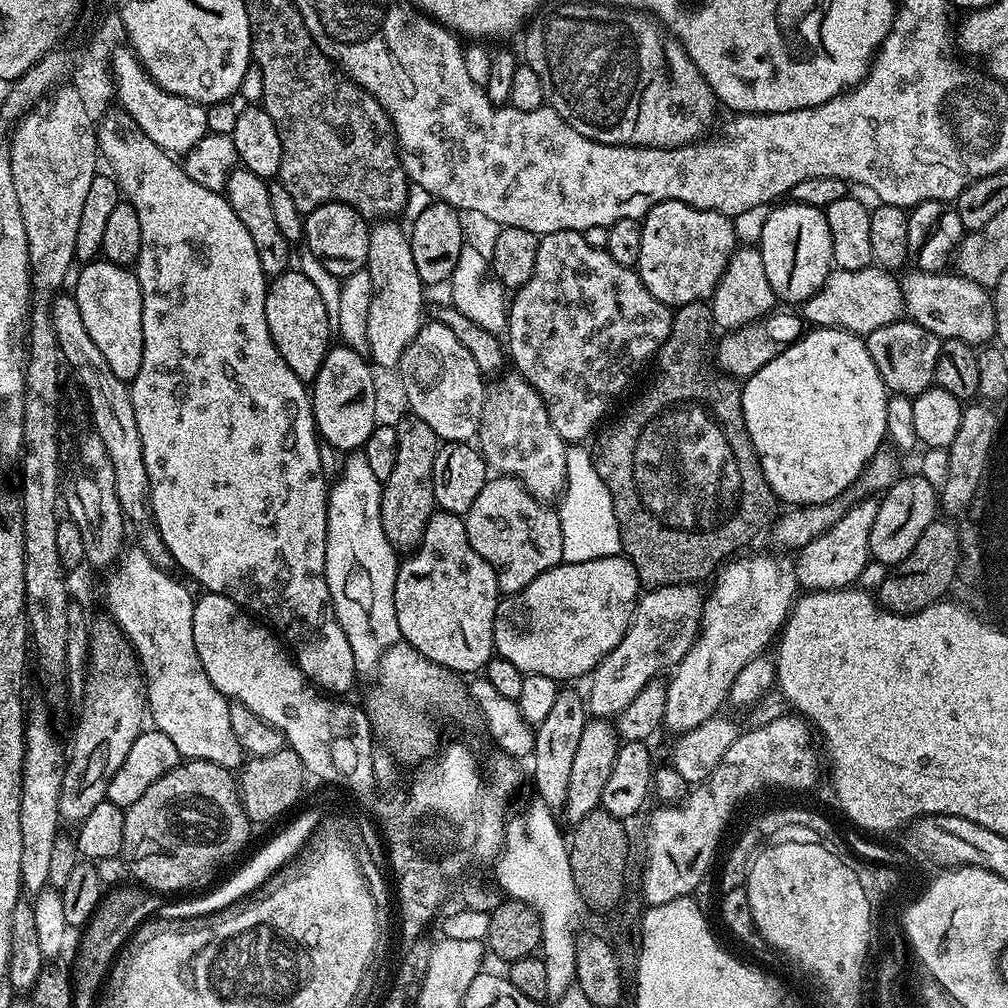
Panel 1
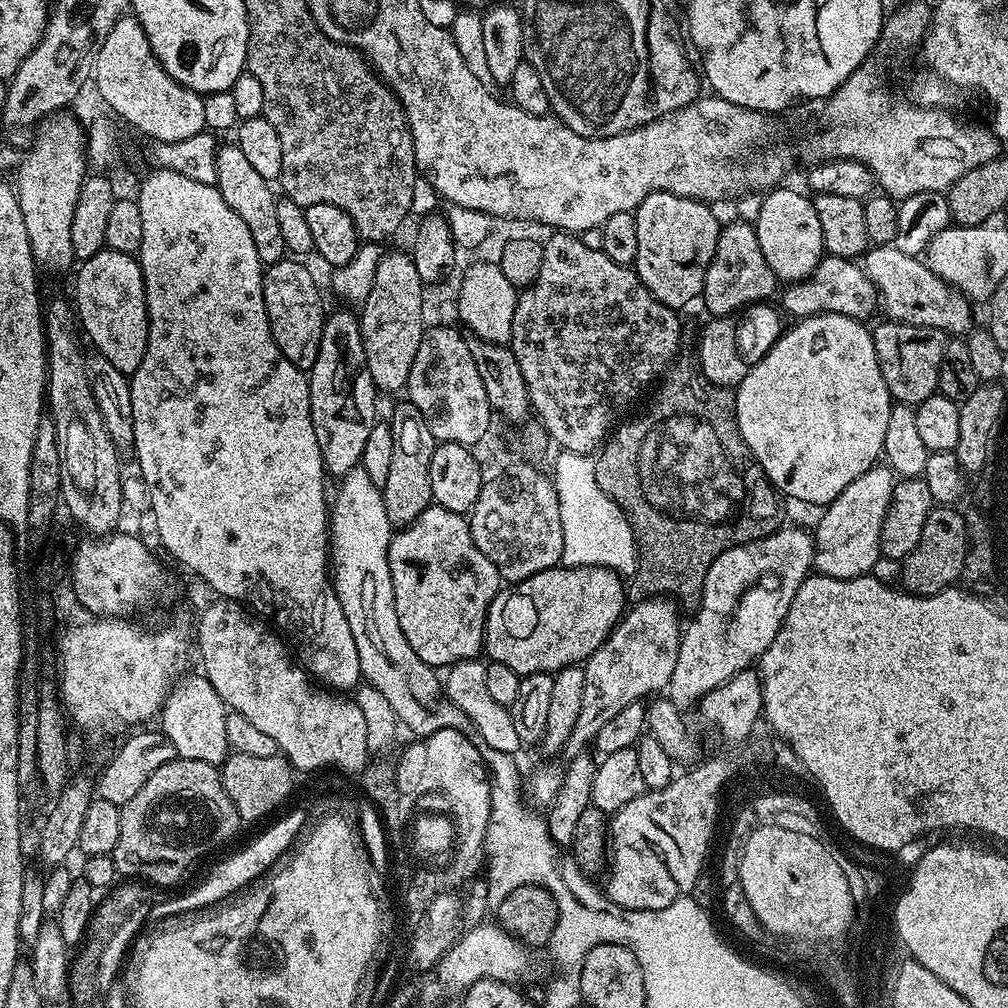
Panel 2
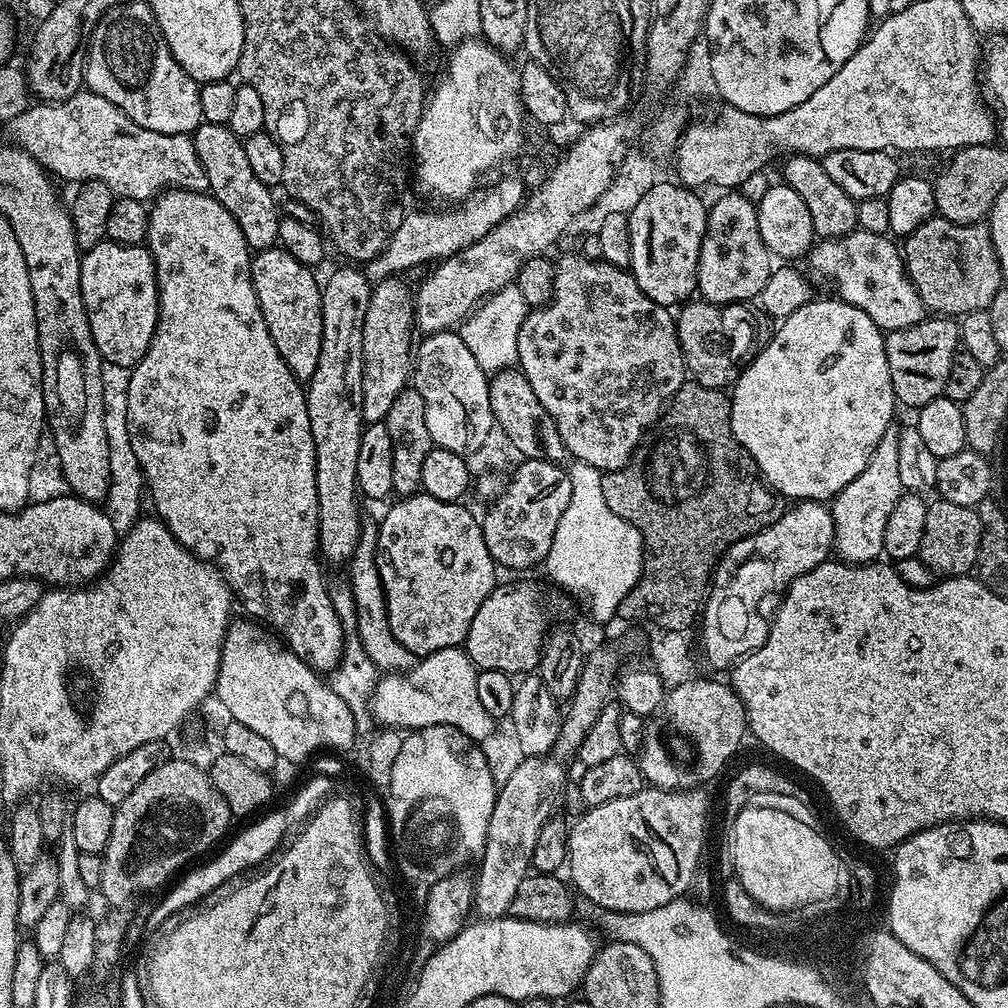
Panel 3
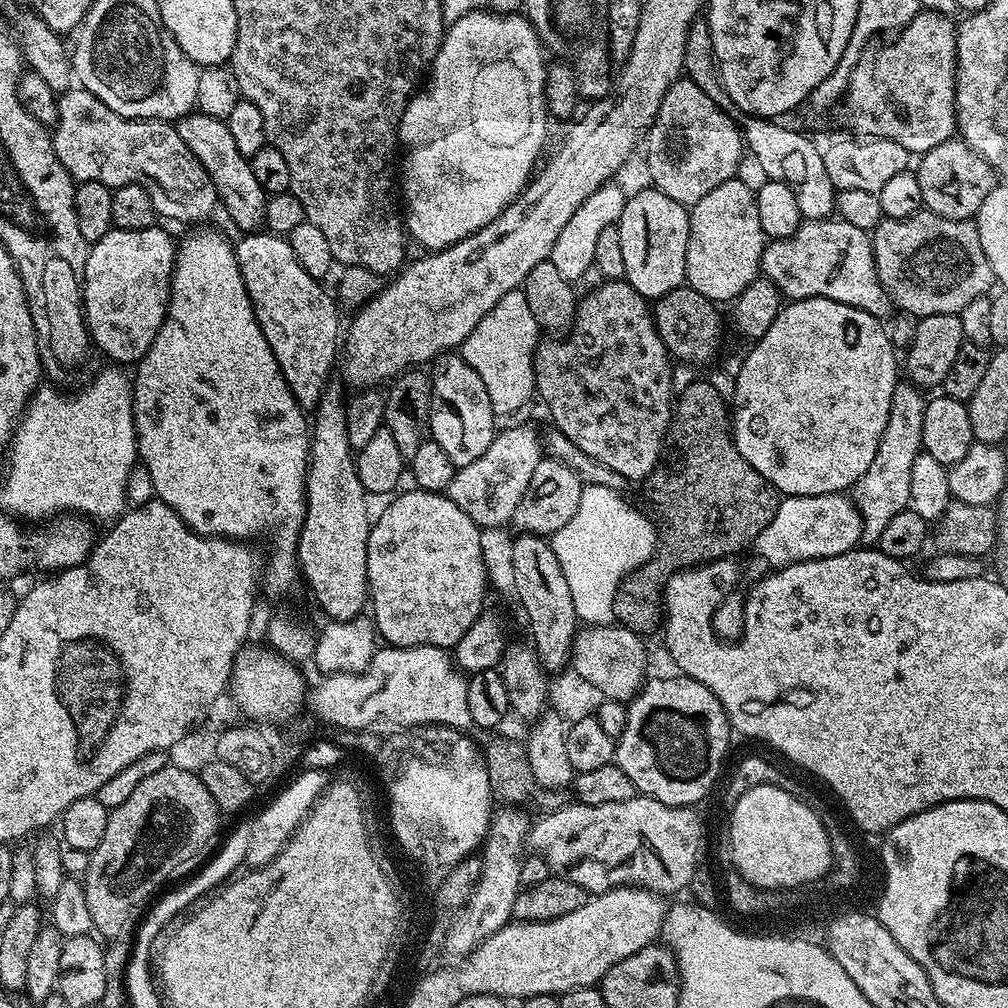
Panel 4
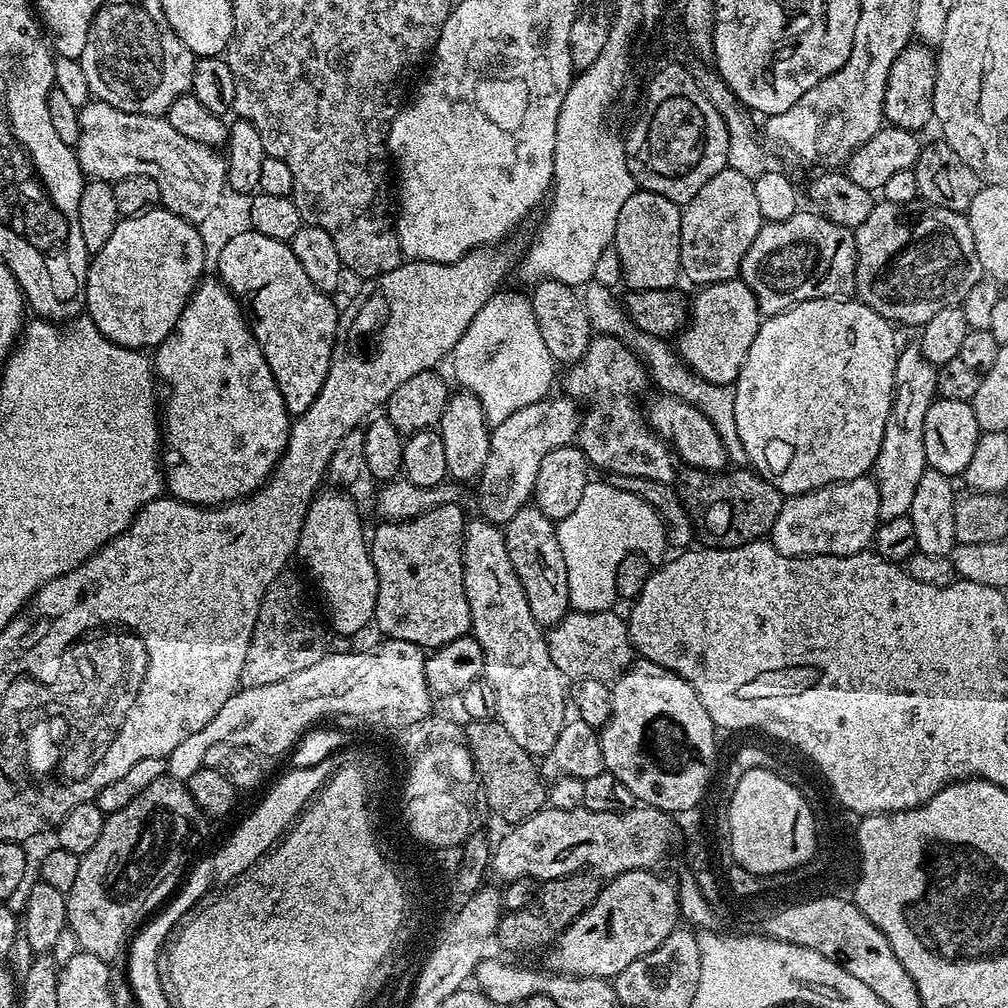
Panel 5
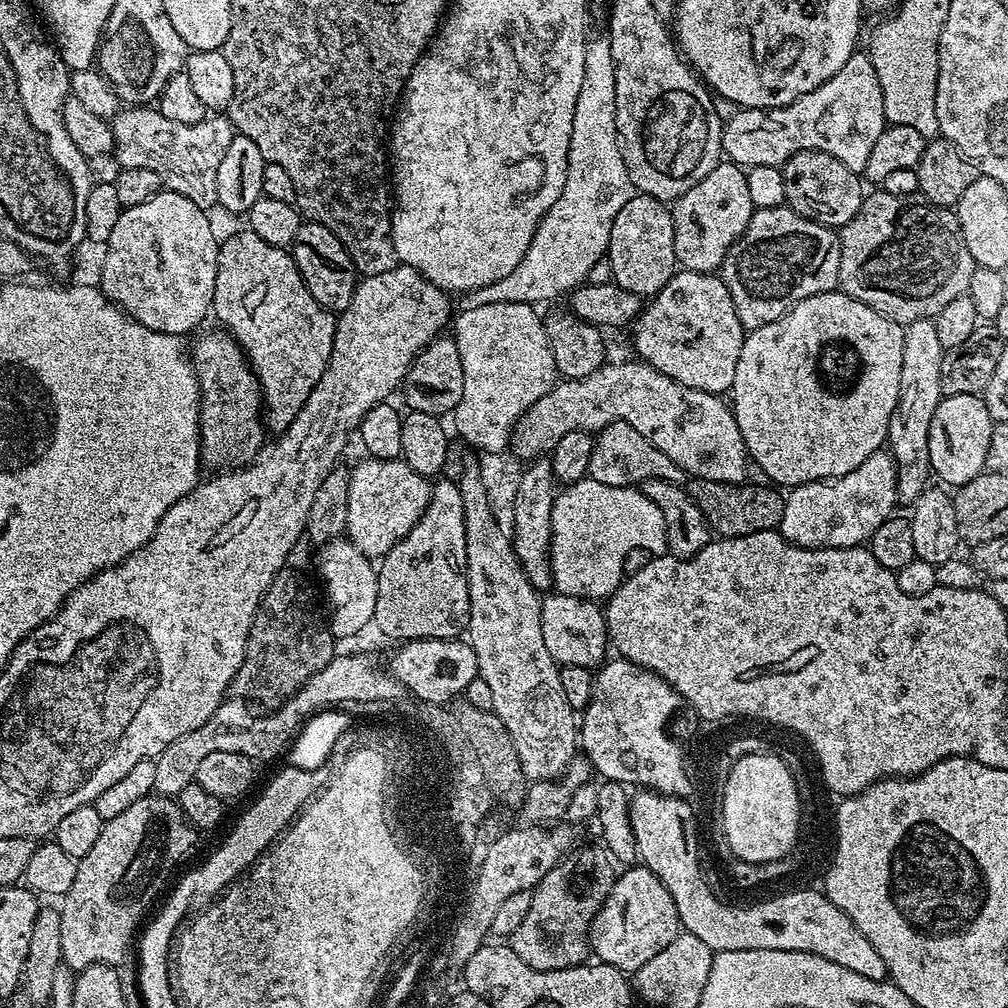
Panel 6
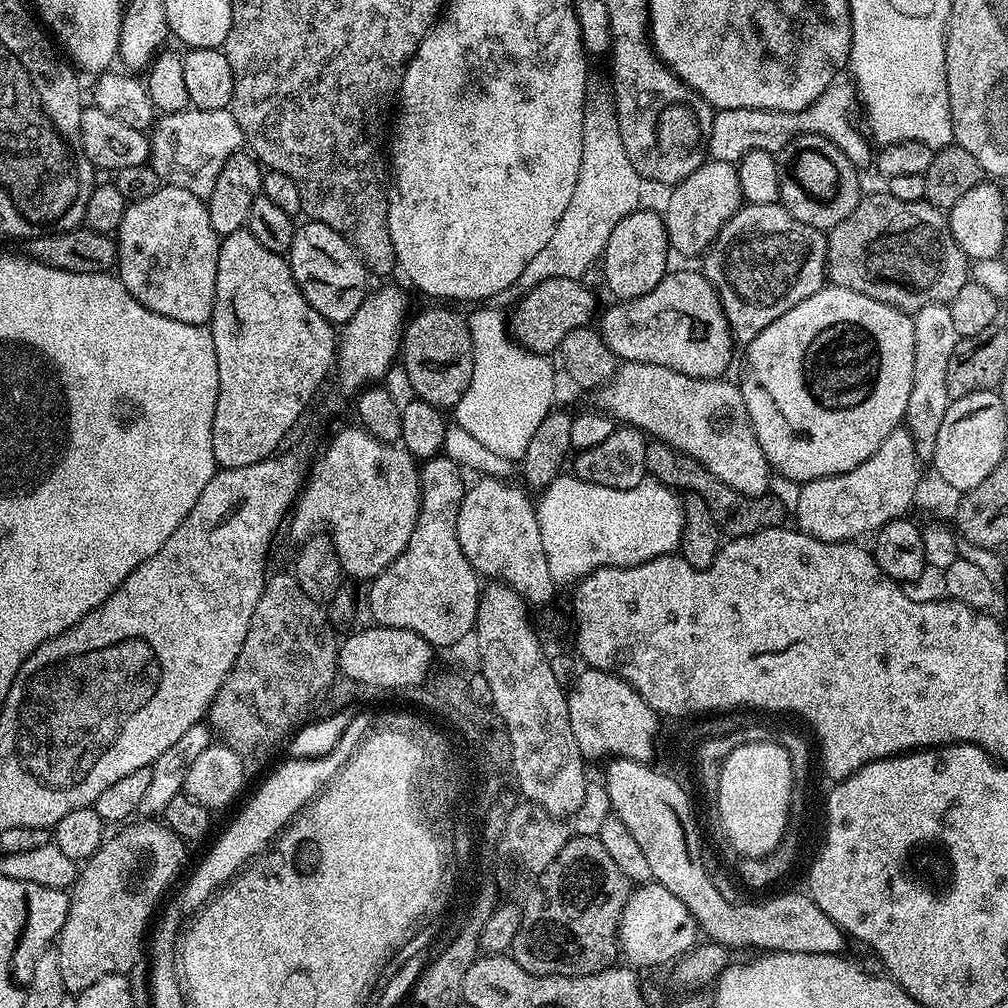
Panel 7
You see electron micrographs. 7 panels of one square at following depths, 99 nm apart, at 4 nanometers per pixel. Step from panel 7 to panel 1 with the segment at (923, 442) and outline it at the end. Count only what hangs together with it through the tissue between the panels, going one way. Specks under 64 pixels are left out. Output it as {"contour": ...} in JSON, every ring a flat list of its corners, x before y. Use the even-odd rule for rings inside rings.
{"contour":[[869,498,866,500,860,501,859,504,854,504,849,512,842,514,842,518,838,522,834,522,834,526,830,526,830,530,826,530,826,534,822,534,818,538,814,538,809,542,806,547,799,549,795,553,796,560,794,559,794,571,796,573,796,582,801,589,811,590,814,592,834,592,841,588,846,588,852,585,855,585,860,579,862,570,867,566,869,562,868,547,870,546,870,526,874,526,874,518,878,518,878,503,875,499]]}

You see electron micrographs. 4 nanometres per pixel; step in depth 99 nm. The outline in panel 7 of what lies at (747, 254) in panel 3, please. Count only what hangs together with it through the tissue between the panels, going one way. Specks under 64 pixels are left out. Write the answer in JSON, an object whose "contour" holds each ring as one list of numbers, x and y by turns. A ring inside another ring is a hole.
{"contour":[[708,158,694,174,675,185,669,194,669,205,662,213,671,251,680,256,696,256,708,251,714,238,728,219,745,203,738,182,737,165]]}

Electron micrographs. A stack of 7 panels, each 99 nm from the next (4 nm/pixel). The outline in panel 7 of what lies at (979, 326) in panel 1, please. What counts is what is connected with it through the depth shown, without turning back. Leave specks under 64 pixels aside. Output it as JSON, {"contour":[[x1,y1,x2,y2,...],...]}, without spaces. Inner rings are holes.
{"contour":[[745,203,730,219,726,226,714,238,708,251,703,253,702,271,704,277,714,286,714,290,726,314,726,322,730,326,733,337,741,340,741,345,748,345,759,332,766,330,774,318,782,318,786,310,798,306,810,294,819,288,825,287,826,273,826,246,827,235,814,226,806,226,806,222,798,222,794,214,790,214,784,205,775,204,750,204]]}

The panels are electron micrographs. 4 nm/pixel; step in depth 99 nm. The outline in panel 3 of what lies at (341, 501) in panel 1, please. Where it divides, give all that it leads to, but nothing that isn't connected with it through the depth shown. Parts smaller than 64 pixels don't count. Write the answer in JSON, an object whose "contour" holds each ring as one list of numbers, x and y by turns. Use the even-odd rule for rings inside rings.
{"contour":[[365,523,361,527,360,538,351,556,350,566,352,566,350,581,357,608,355,632,360,636,366,654,379,665,381,673,403,674,407,672,414,663,414,657,410,650,406,650,406,646,402,646,402,642,398,642,398,638,394,638,394,634,388,628,388,602,384,598,384,584,380,580,382,568,378,563,378,528,375,523],[384,652,386,652,386,661,383,662]]}

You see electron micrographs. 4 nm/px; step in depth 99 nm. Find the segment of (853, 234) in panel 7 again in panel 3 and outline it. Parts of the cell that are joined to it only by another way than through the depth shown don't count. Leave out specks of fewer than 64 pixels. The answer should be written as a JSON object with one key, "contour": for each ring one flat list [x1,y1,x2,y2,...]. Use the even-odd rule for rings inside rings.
{"contour":[[933,218,927,220,918,230,903,237,902,255,904,269,918,290,925,309,929,313,945,318,962,318,967,312,982,312,994,302,994,294,1002,286,998,254,994,250,992,230,987,223,956,224,953,220]]}

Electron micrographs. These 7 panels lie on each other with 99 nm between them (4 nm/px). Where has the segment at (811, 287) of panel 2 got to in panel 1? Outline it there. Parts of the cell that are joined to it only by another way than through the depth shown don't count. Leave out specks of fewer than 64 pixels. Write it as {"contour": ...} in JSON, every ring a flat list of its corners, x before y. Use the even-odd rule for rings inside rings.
{"contour":[[879,266,862,270,836,268,829,272,821,288,804,301,803,319,817,328,844,328,847,332,866,338,878,330,878,326,890,326,905,315,904,290,901,281,896,281,892,276,895,275,889,269]]}

